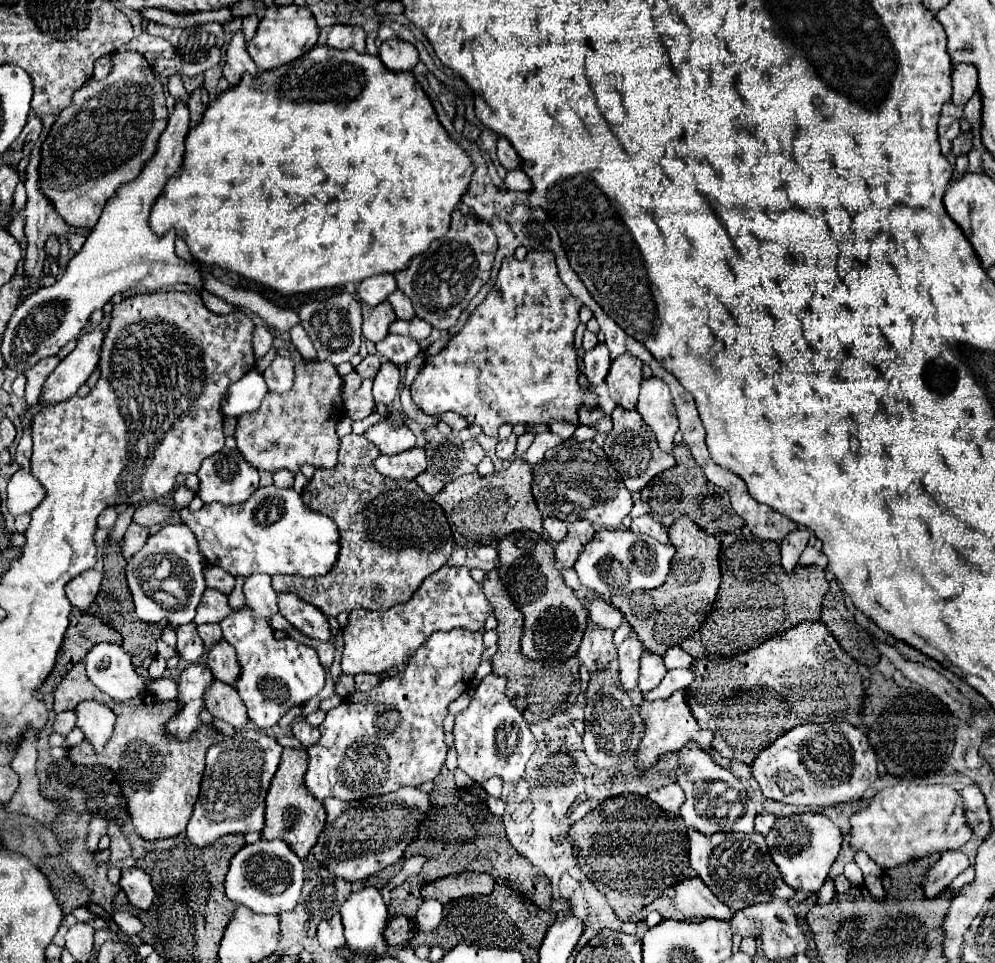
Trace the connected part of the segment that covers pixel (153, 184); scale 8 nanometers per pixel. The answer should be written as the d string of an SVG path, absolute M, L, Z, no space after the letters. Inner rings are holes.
M177 102L175 112L169 116L167 128L163 130L163 136L159 136L155 156L151 156L147 166L143 166L143 172L135 178L135 182L123 184L123 188L119 188L119 192L115 192L115 196L111 196L111 200L107 200L99 222L95 224L95 228L87 236L87 242L83 244L81 252L75 254L71 258L71 262L67 264L65 274L53 286L39 288L35 294L31 294L27 300L23 300L17 306L17 312L11 316L11 320L7 324L7 330L5 330L5 336L3 336L3 342L1 342L1 352L3 352L3 360L5 360L7 368L11 368L15 372L25 372L27 368L31 368L41 358L57 354L69 340L75 340L79 336L81 328L89 322L91 312L97 310L97 308L103 308L111 300L111 296L117 294L117 292L127 292L127 290L135 290L135 288L153 292L153 290L161 290L161 288L167 288L167 286L173 286L173 284L187 284L195 290L203 290L203 270L201 270L201 266L197 262L183 260L175 254L175 248L173 248L175 232L171 230L165 236L157 236L149 226L149 214L151 214L153 202L161 194L165 182L181 166L181 160L183 160L183 154L185 154L185 136L187 136L187 132L189 132L189 108L187 108L187 104ZM63 294L69 294L69 306L65 306L61 302Z

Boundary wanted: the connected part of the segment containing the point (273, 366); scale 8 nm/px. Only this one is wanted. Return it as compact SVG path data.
M277 356L263 372L263 378L271 392L283 394L289 392L293 386L293 360Z

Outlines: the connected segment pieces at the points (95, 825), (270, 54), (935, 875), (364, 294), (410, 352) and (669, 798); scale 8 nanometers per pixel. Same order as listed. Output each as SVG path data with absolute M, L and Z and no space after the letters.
M95 818L89 824L89 840L87 840L87 848L89 852L97 850L97 844L103 836L103 832L107 832L107 818Z
M269 6L265 10L265 16L253 36L253 40L247 44L249 48L249 56L253 58L253 62L257 64L257 68L261 72L265 70L273 70L277 66L283 66L287 62L293 62L297 58L301 58L305 52L309 52L319 36L319 28L317 22L311 14L309 8L301 8L301 6Z
M959 850L943 852L939 862L927 872L927 880L923 884L927 898L937 896L941 890L945 890L955 880L955 876L959 876L965 868L969 868L969 864L971 862L965 852L959 852Z
M377 274L373 278L367 278L363 280L359 286L357 286L357 296L361 298L361 302L365 304L381 304L387 300L387 296L391 292L397 290L397 284L395 284L395 276L391 274Z
M395 334L385 336L385 338L383 338L379 344L375 344L375 346L377 346L377 352L379 352L385 360L389 360L389 362L393 362L393 364L397 364L397 366L407 364L411 358L415 358L415 356L421 352L421 346L419 346L417 340L413 340L413 338L409 338L409 336L395 336Z
M669 784L665 788L659 788L659 790L653 790L649 794L649 798L661 806L665 812L671 812L671 814L677 814L679 816L679 808L683 806L683 790L679 788L679 784Z

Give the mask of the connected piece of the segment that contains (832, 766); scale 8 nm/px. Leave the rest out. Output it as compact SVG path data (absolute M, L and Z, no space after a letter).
M825 722L825 724L799 724L785 732L775 744L759 752L751 764L753 776L759 782L763 796L773 802L793 806L845 806L865 798L865 792L879 780L877 754L869 746L867 736L847 722Z

